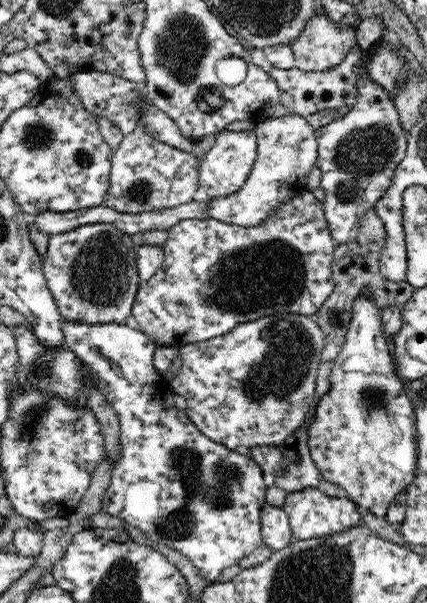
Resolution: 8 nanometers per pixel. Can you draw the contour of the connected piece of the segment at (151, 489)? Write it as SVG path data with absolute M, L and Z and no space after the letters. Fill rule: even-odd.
M66 321L62 324L62 329L65 336L64 345L89 367L91 374L95 377L95 380L98 380L107 400L118 415L120 444L122 445L121 456L120 460L114 464L114 468L112 469L110 486L108 490L104 492L104 496L101 500L101 510L121 518L124 523L128 523L140 529L143 536L147 538L150 543L164 545L170 549L175 548L178 552L187 556L192 560L194 566L198 568L203 580L208 584L214 582L224 568L239 564L244 556L248 557L256 548L263 546L264 542L261 537L261 510L263 504L266 503L265 496L268 487L266 487L264 479L262 479L262 469L260 469L259 464L254 462L248 455L246 456L237 451L228 450L228 447L224 446L223 443L214 442L211 438L202 434L191 421L191 418L186 414L186 411L184 409L178 409L173 405L172 396L174 396L175 392L169 384L169 381L156 370L154 358L157 346L149 336L145 332L130 328L130 326L126 324L119 325L116 323L89 325L83 322Z

